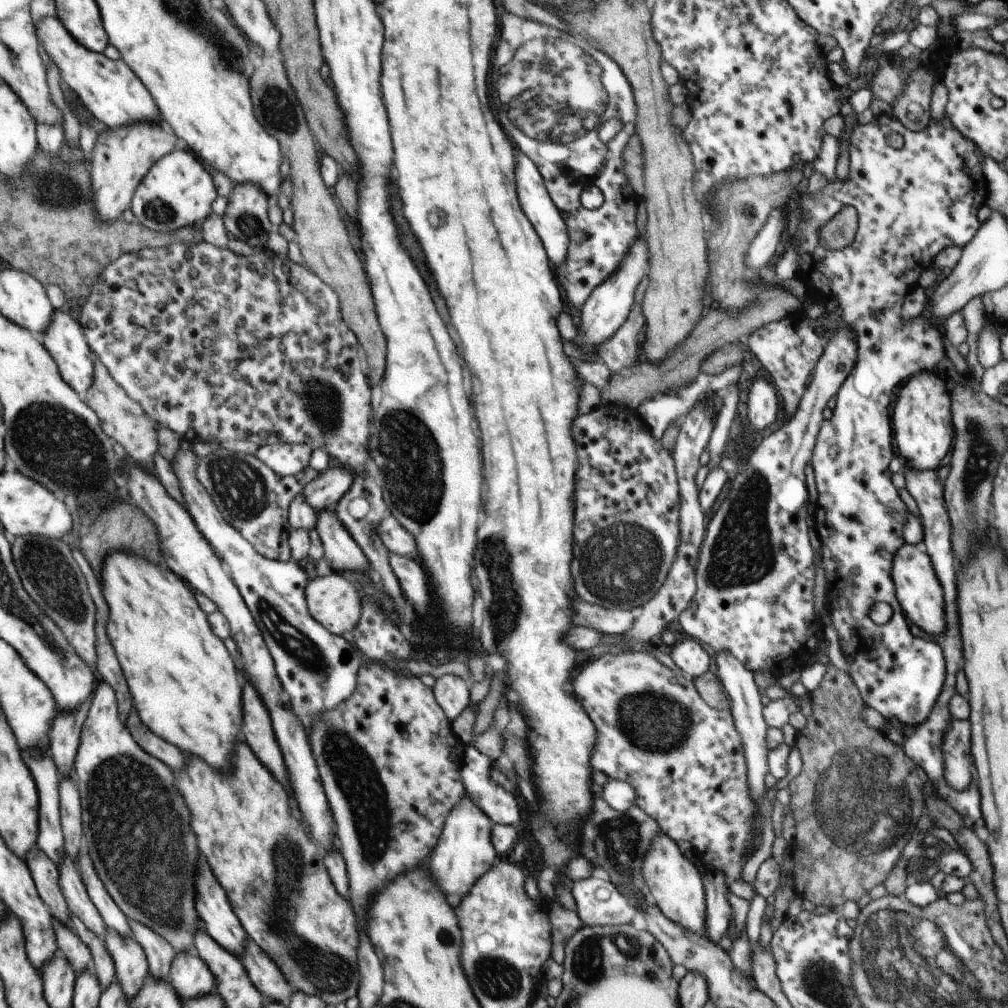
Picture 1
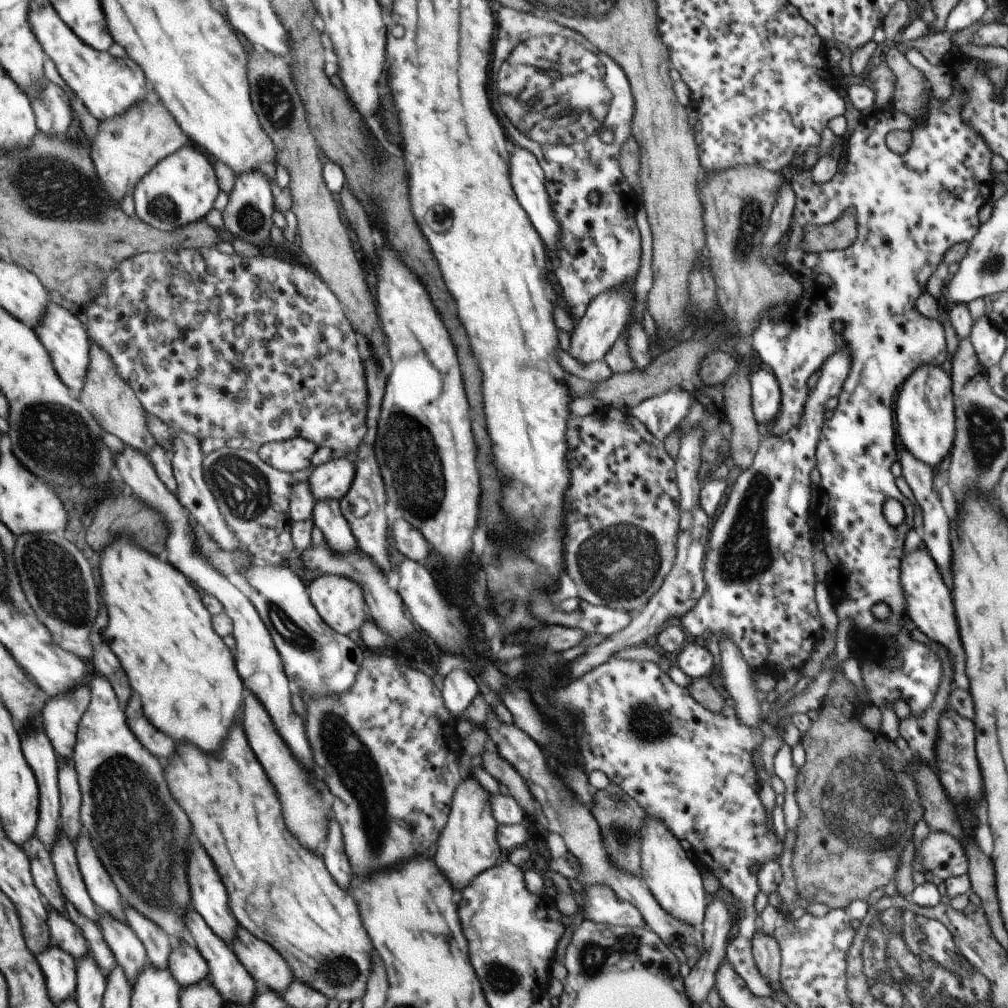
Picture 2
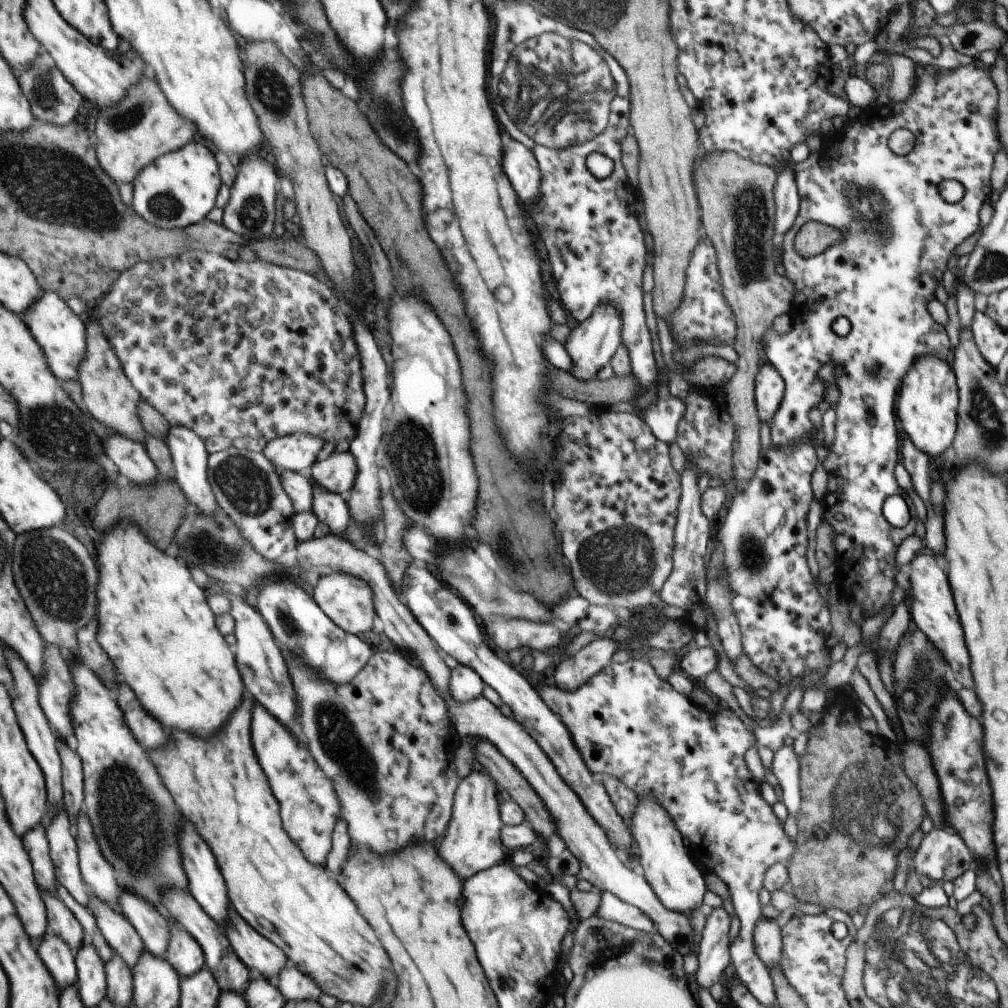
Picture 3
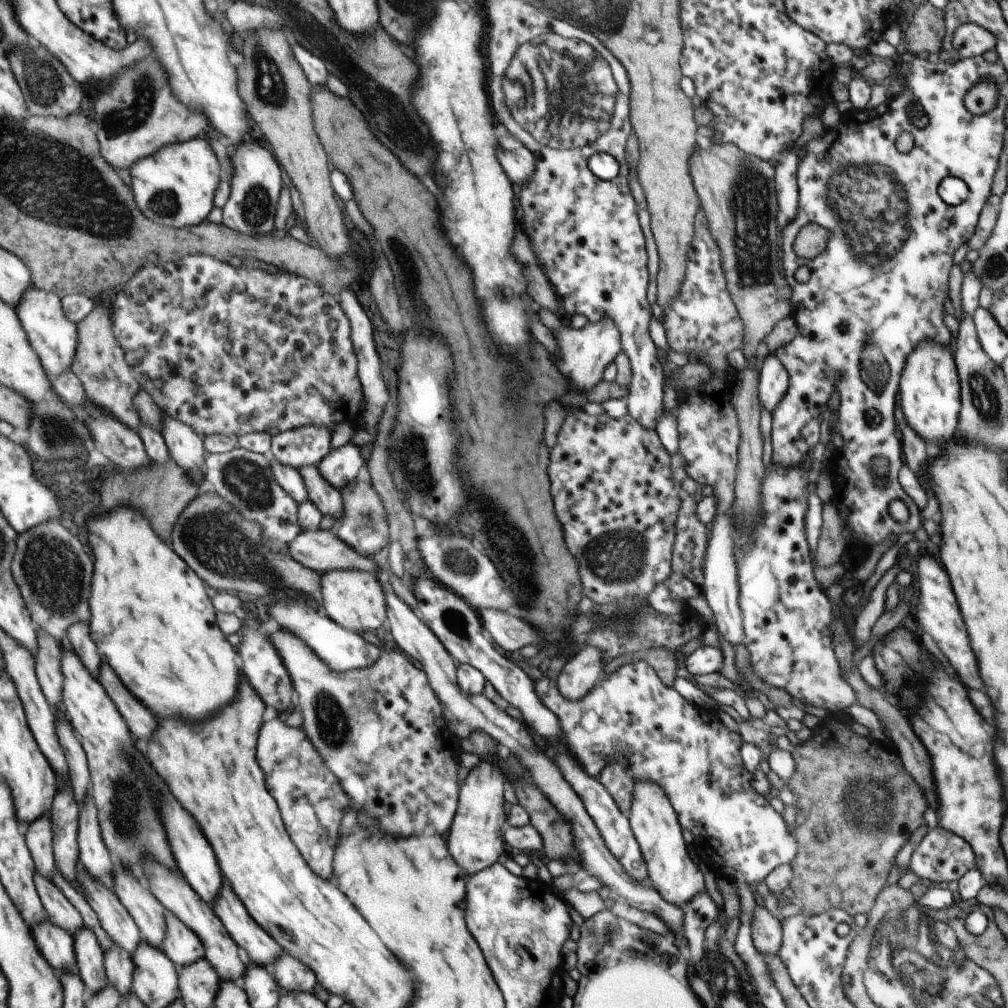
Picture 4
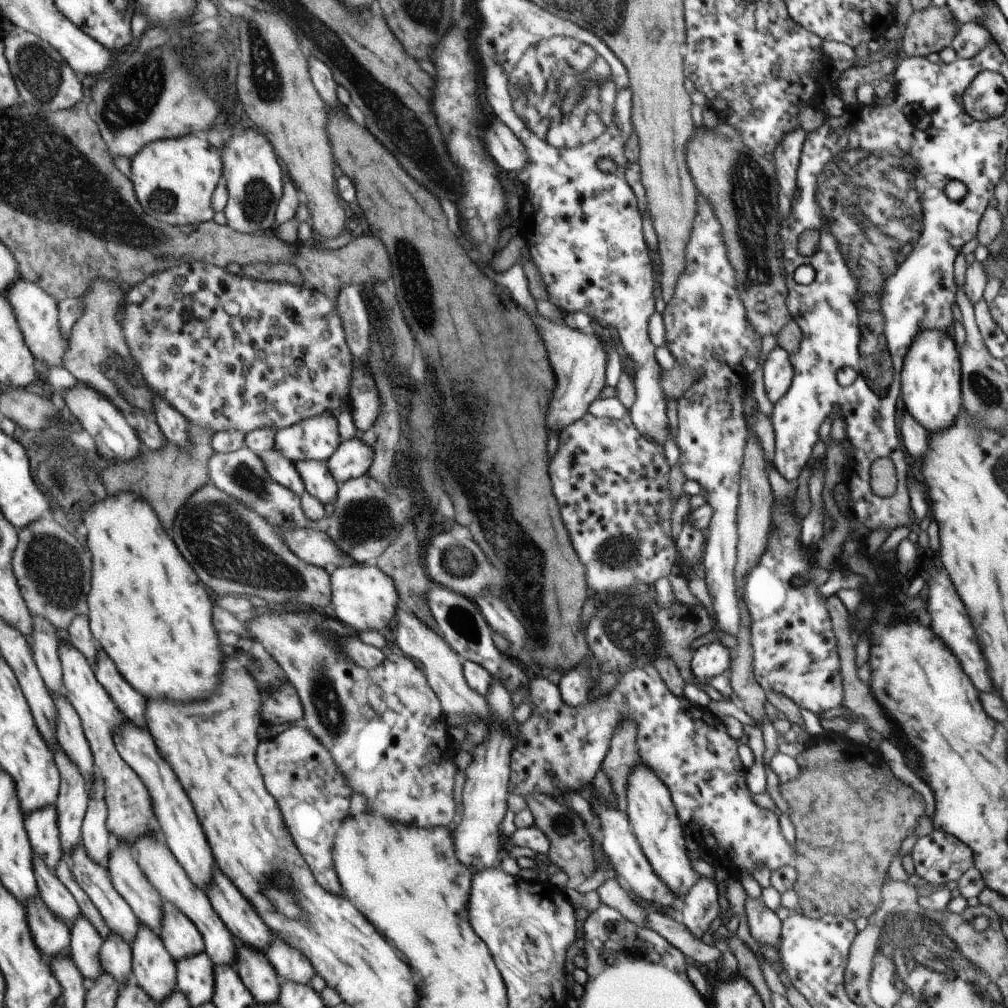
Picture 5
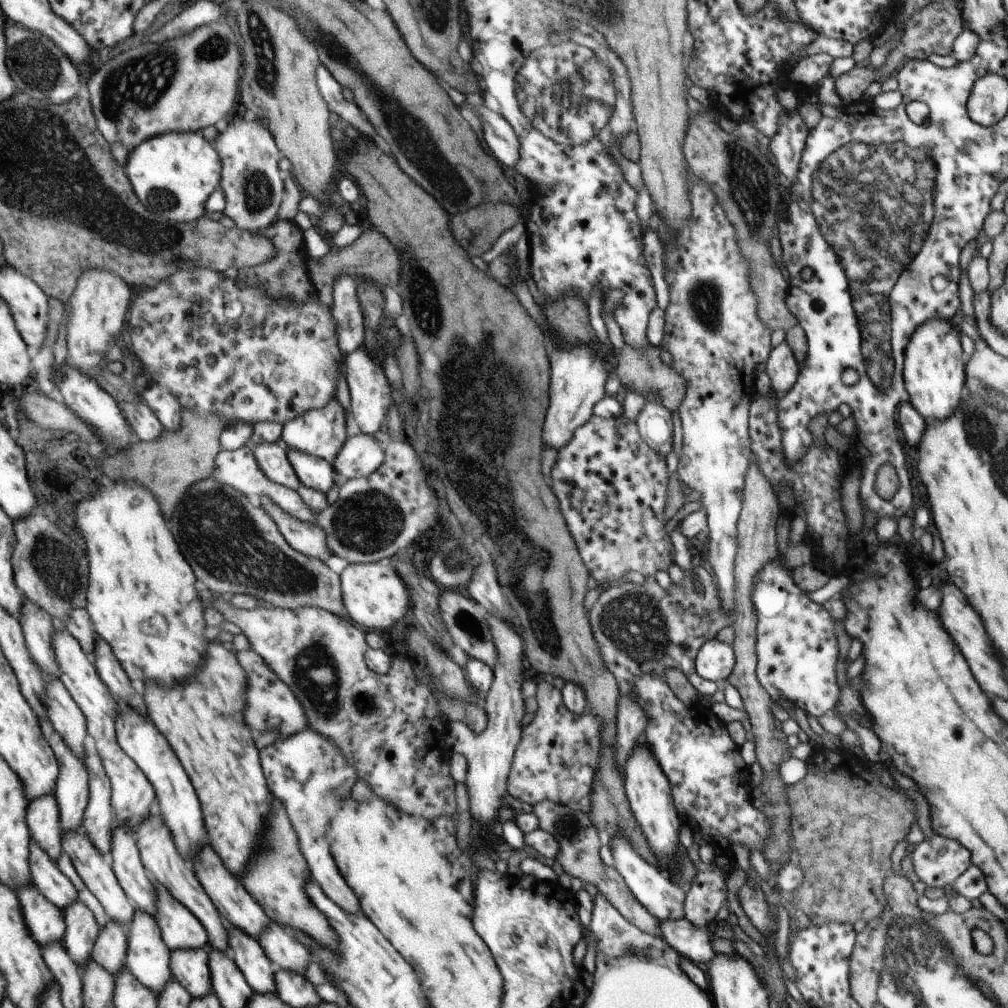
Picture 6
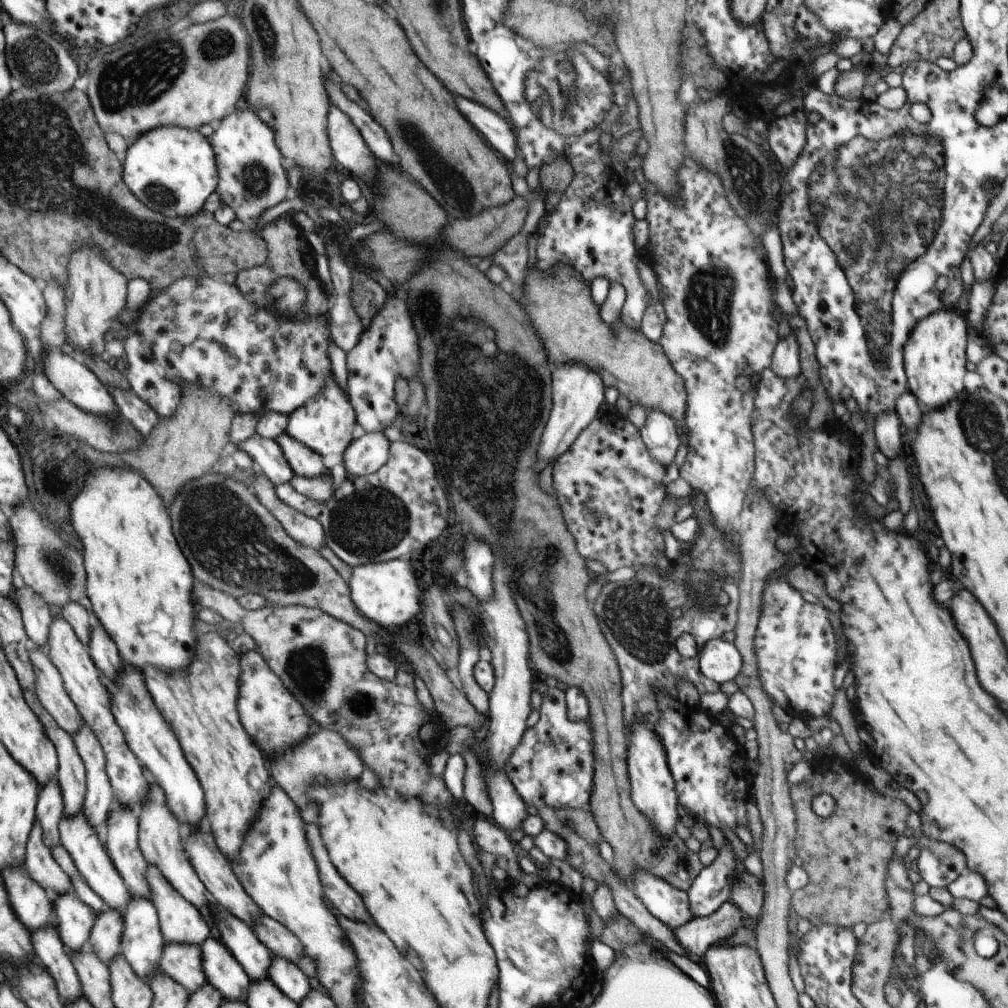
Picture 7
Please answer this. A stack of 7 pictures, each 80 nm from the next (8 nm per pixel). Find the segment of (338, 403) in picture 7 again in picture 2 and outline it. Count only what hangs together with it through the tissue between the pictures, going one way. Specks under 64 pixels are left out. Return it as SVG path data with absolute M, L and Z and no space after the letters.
M305 437L286 441L265 443L259 448L263 460L286 473L312 469L311 458L317 452L318 444Z

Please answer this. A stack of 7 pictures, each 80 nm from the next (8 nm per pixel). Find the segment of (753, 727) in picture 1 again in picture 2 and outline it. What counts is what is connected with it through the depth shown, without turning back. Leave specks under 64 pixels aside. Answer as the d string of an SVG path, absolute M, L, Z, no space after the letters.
M729 635L718 640L721 666L721 682L734 702L734 711L738 719L748 727L760 724L759 700L755 700L755 690L740 648Z

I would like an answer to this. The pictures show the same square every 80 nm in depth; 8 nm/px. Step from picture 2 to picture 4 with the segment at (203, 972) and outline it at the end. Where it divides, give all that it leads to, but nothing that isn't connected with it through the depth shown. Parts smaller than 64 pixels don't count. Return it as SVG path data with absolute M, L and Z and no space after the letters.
M166 911L167 932L163 950L179 967L183 968L205 957L206 948L200 936L173 911Z

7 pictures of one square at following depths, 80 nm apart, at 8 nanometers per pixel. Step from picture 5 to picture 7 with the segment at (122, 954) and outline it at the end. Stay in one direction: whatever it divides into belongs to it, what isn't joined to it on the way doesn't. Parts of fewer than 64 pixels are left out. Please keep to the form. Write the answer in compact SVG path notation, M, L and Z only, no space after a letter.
M109 907L96 916L92 933L84 950L93 951L103 962L109 964L113 957L121 953L123 931L123 912Z

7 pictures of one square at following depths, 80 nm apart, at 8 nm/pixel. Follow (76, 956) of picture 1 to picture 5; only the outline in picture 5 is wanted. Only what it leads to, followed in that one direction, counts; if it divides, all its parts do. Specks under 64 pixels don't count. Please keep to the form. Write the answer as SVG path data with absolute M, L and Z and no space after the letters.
M35 852L35 866L40 896L59 918L72 926L72 922L75 922L75 919L82 914L79 901L55 870L37 852Z

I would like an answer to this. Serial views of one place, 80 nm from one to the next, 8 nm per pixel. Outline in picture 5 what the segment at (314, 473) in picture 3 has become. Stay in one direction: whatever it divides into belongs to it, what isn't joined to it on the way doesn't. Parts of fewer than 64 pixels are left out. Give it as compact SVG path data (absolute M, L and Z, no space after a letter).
M359 434L343 441L341 446L326 461L339 485L351 479L369 474L375 460L376 450L361 440Z

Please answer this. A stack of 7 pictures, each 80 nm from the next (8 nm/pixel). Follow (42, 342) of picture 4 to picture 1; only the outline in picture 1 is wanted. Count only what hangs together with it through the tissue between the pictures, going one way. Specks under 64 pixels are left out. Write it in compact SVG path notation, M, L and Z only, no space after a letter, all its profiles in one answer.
M58 309L55 310L52 323L49 324L41 339L57 361L61 376L65 379L65 382L80 393L82 398L85 398L89 388L95 383L96 362L95 353L89 346L88 337L85 334L84 326L80 323L80 319L75 320L69 314L65 314L65 312Z

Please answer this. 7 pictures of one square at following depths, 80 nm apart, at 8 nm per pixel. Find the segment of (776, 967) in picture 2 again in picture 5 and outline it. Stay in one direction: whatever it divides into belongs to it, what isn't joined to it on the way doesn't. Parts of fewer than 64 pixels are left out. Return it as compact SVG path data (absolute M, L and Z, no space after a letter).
M745 897L744 911L750 935L762 945L775 945L780 938L781 921L777 913L765 907L761 898Z

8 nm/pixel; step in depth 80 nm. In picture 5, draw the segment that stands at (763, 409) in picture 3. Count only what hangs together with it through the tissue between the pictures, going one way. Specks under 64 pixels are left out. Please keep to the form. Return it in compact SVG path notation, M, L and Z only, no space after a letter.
M776 345L762 362L763 384L772 403L779 400L791 384L794 372L789 359L787 352Z

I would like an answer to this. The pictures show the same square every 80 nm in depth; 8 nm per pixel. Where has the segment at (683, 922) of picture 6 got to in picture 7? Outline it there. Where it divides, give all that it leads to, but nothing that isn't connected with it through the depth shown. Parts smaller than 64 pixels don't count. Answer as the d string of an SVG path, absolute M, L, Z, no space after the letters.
M727 900L715 912L706 917L693 917L687 924L673 930L673 934L689 958L700 961L710 944L730 937L742 926L741 915L740 908Z

